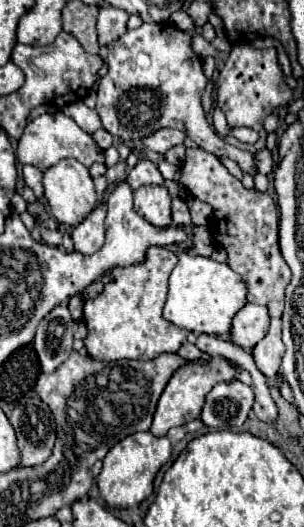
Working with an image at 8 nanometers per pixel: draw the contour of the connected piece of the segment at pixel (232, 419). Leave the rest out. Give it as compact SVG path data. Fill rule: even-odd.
M233 380L231 384L217 384L205 400L201 420L215 430L241 428L253 408L255 396L251 386Z

